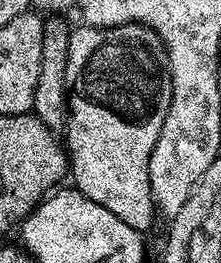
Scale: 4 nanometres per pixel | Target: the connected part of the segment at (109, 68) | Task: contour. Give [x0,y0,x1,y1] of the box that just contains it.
[64,22,174,232]

